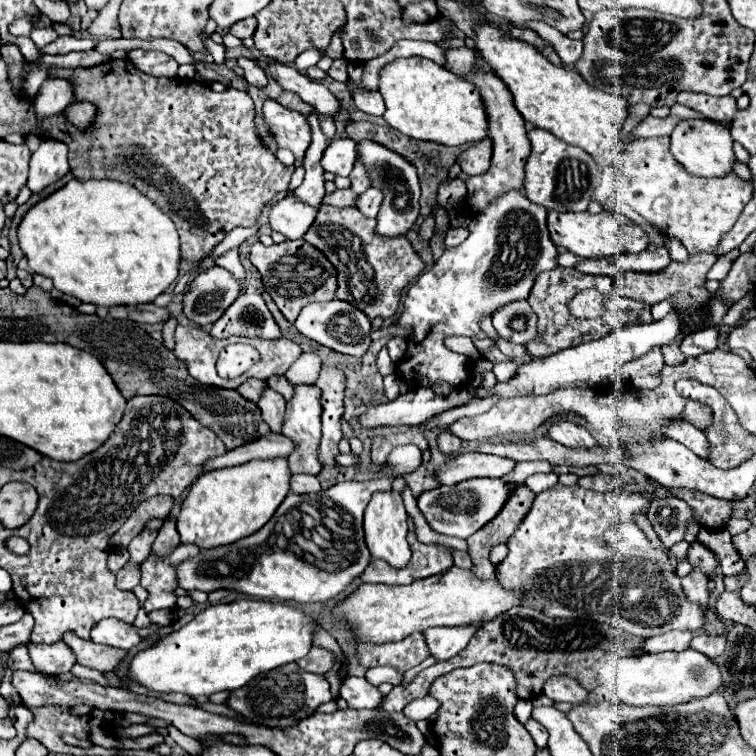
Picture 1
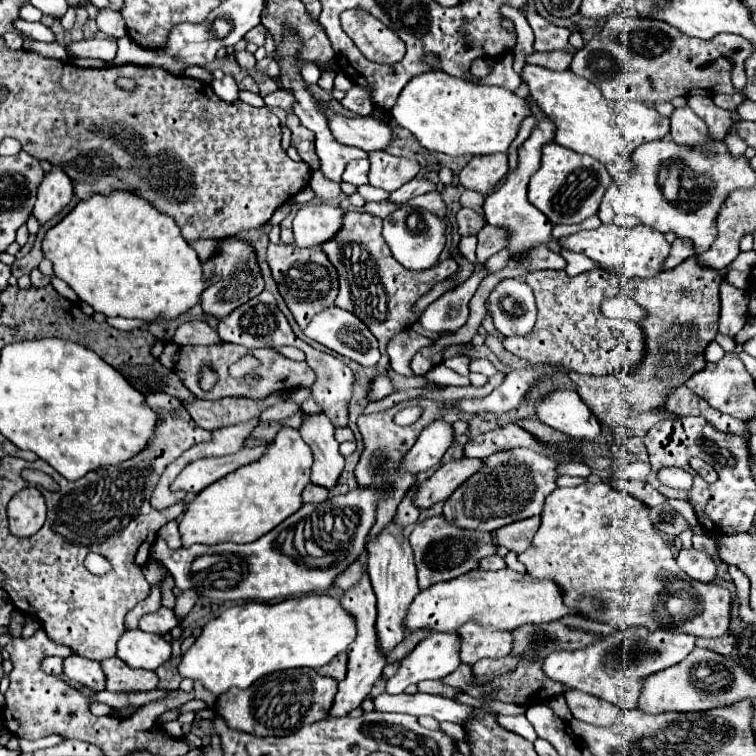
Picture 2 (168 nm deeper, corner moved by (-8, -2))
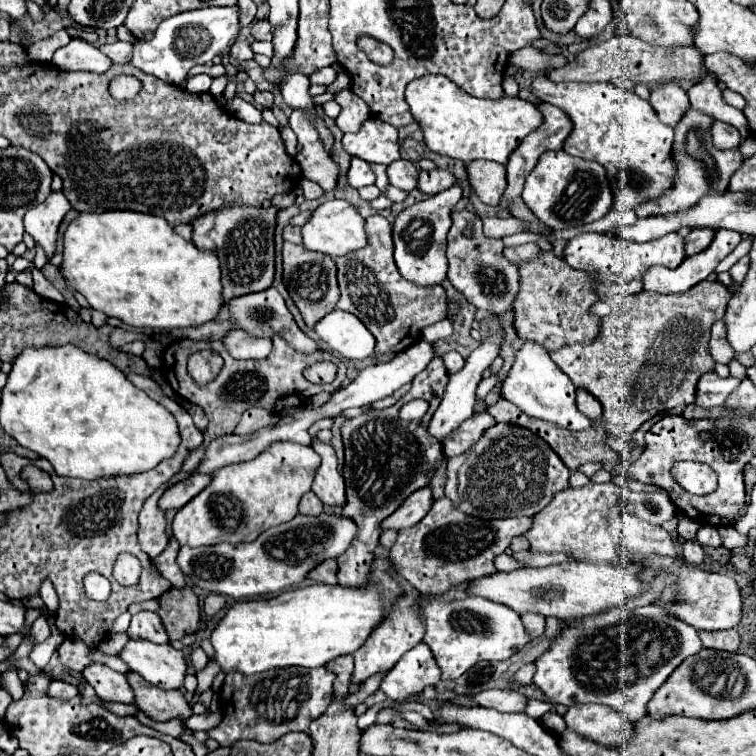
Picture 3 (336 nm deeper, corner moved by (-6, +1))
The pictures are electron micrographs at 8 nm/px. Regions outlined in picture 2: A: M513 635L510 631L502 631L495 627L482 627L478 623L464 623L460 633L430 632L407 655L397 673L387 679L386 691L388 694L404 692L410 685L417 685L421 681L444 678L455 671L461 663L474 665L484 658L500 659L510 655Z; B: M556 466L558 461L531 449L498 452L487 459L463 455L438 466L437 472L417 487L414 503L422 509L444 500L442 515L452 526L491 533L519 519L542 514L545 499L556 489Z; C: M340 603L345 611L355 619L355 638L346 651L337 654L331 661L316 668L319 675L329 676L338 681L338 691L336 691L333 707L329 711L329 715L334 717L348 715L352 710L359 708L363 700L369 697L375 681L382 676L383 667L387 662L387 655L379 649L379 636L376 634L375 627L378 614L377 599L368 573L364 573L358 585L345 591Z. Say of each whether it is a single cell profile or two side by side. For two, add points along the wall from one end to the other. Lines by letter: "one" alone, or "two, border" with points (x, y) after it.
A: two, border (458, 633), (460, 641), (459, 660), (461, 662)
B: two, border (484, 459), (483, 467), (472, 473), (444, 500)
C: two, border (346, 651), (346, 671), (344, 678), (338, 681)

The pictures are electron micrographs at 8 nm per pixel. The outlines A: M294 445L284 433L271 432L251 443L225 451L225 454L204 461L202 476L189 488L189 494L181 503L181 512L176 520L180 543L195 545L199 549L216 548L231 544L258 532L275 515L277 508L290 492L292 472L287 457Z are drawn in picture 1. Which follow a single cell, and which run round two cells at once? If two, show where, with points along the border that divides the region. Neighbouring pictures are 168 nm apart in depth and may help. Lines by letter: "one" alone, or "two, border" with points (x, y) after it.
A: two, border (286, 458), (277, 456), (251, 459), (238, 465), (221, 467), (204, 473)

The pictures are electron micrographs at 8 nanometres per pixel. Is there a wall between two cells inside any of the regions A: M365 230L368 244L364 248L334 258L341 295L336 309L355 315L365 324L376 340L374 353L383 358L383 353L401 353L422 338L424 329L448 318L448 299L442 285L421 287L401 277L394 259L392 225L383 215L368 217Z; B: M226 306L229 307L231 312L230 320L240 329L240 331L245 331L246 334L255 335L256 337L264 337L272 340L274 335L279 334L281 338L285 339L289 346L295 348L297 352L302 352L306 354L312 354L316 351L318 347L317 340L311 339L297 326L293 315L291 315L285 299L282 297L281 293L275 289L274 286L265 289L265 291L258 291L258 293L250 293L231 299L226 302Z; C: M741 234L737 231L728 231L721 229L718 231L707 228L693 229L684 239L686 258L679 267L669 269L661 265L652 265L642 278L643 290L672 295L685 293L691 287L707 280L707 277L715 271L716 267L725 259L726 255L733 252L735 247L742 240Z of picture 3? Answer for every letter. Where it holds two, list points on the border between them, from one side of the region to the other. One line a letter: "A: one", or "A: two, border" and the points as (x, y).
A: one
B: one
C: two, border (716, 231), (710, 243), (703, 250), (686, 256)

